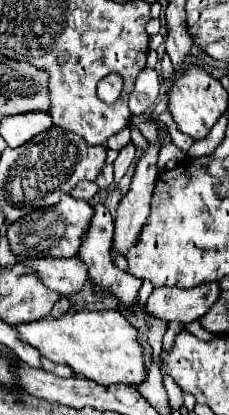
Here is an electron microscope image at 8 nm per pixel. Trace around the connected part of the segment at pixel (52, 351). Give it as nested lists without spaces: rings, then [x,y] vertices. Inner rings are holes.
[[[118,310],[64,314],[62,318],[44,316],[36,322],[16,326],[20,340],[38,348],[42,356],[68,364],[74,374],[86,376],[98,384],[140,384],[146,380],[146,366],[142,346],[138,342],[138,328],[132,326]]]

